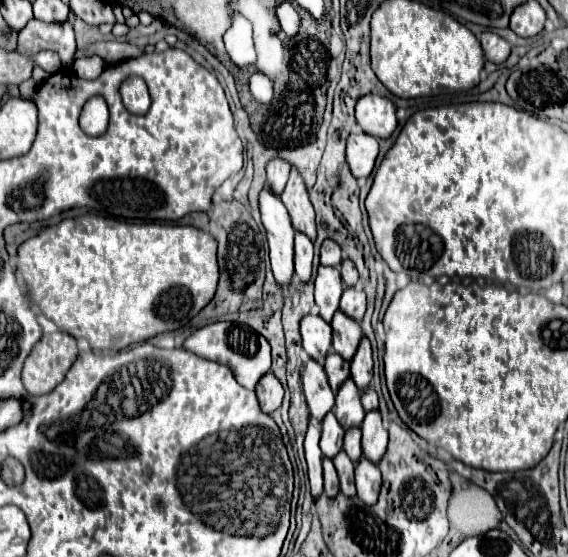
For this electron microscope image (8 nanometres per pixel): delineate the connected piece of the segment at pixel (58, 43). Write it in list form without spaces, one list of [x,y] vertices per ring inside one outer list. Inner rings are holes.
[[[32,18],[20,32],[18,32],[18,48],[16,52],[32,58],[42,50],[54,50],[60,54],[62,62],[72,62],[76,54],[76,40],[70,22],[52,22],[46,24],[42,20]]]

